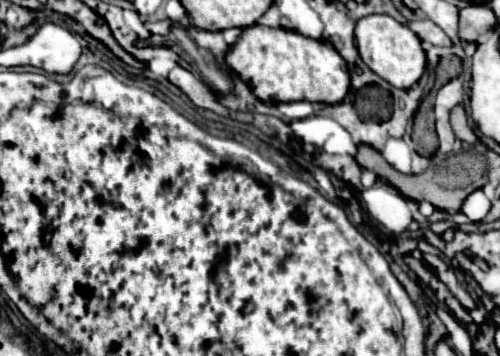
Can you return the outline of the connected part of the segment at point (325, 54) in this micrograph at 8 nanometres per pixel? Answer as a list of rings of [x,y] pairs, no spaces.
[[[263,25],[245,27],[229,47],[225,63],[245,81],[261,101],[311,101],[339,103],[349,93],[349,71],[343,57],[327,41],[309,39],[297,31],[271,29]]]

